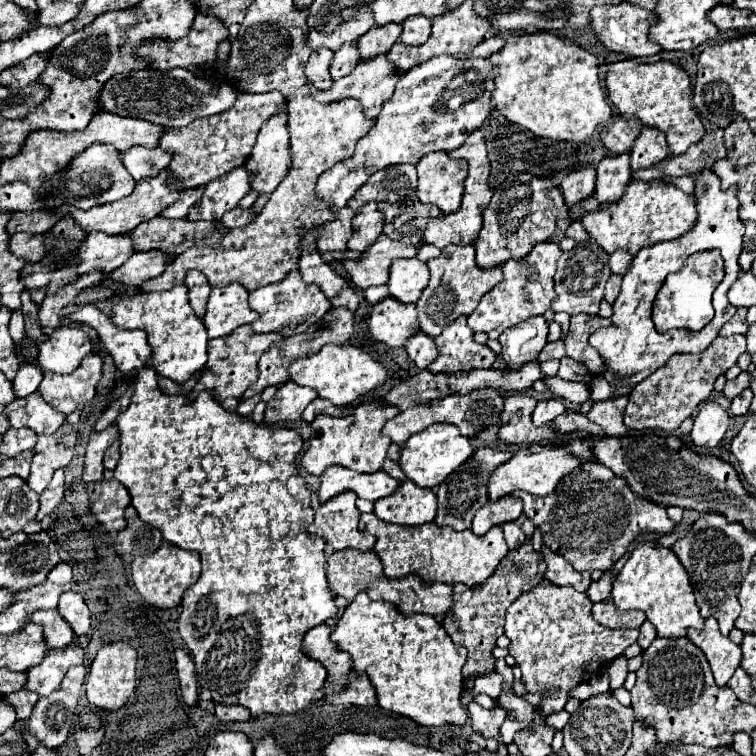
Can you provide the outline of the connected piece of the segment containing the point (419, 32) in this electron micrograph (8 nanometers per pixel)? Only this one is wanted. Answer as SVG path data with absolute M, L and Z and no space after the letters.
M410 16L408 20L402 22L402 34L400 40L404 44L424 44L430 34L430 20L424 16Z

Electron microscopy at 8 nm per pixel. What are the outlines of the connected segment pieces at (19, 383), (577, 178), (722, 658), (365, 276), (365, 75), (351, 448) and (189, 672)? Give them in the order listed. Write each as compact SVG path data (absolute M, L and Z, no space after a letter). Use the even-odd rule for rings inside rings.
M20 358L18 372L16 372L16 378L14 378L14 394L16 396L28 396L38 388L40 382L42 382L40 366L36 366L30 360Z
M592 164L568 172L560 184L566 204L570 206L572 202L580 202L580 198L588 198L588 194L594 192L594 182L596 182L596 170Z
M708 616L702 630L688 630L688 640L696 644L708 658L718 686L724 686L734 670L740 666L740 646L728 636L720 634L716 618Z
M380 234L378 240L362 252L358 260L344 260L342 266L350 274L350 280L356 288L366 290L368 286L382 286L388 282L388 266L396 258L412 258L416 256L416 248L420 244L402 244L398 240Z
M380 54L372 60L360 62L352 74L338 80L330 90L322 92L322 96L326 96L324 100L356 98L364 108L364 116L376 118L382 102L392 96L394 86L396 78L392 78L392 64Z
M380 398L370 400L370 402L362 402L352 406L352 414L350 416L326 416L326 414L318 414L314 418L312 426L312 434L310 434L310 446L304 452L300 464L310 472L320 476L328 466L346 466L352 468L356 472L376 472L382 468L382 462L386 458L386 450L390 444L390 438L382 436L382 428L384 422L388 418L394 418L400 410L396 406L388 406L384 404Z
M176 650L176 670L178 670L178 680L180 680L180 690L184 700L192 706L198 702L198 690L196 690L196 672L194 672L194 662L190 654L184 650Z

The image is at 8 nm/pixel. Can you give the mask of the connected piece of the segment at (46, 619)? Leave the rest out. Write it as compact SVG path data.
M38 610L32 614L32 620L44 626L44 642L48 648L66 648L74 640L72 628L64 618L60 618L58 610Z

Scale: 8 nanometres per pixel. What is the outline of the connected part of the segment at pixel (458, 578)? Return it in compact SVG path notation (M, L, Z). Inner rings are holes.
M374 514L360 516L360 530L376 536L374 552L384 564L384 574L388 578L400 578L410 572L418 572L424 580L436 580L444 584L466 584L474 586L484 582L496 564L508 552L504 534L500 526L492 526L484 536L476 536L470 528L458 532L452 526L438 526L426 522L422 526L398 526L376 518Z

